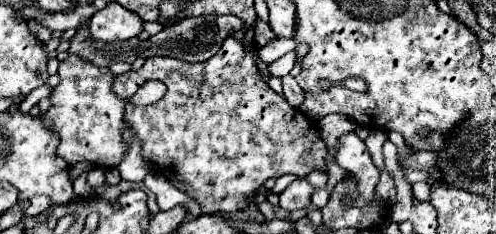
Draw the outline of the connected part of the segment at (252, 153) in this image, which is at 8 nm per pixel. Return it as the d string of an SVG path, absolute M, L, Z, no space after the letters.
M228 36L218 54L206 62L146 62L140 70L130 70L114 78L114 92L124 100L130 100L146 80L160 80L168 86L166 94L156 104L134 106L128 102L124 122L132 126L134 136L142 144L144 160L148 160L156 172L168 174L168 178L172 178L170 182L178 190L196 200L202 214L244 210L248 206L246 198L264 186L268 178L278 178L284 174L306 178L314 170L328 172L328 146L322 140L316 124L312 120L306 122L300 110L292 108L284 96L276 94L264 82L256 60L256 52L246 52L238 38Z

